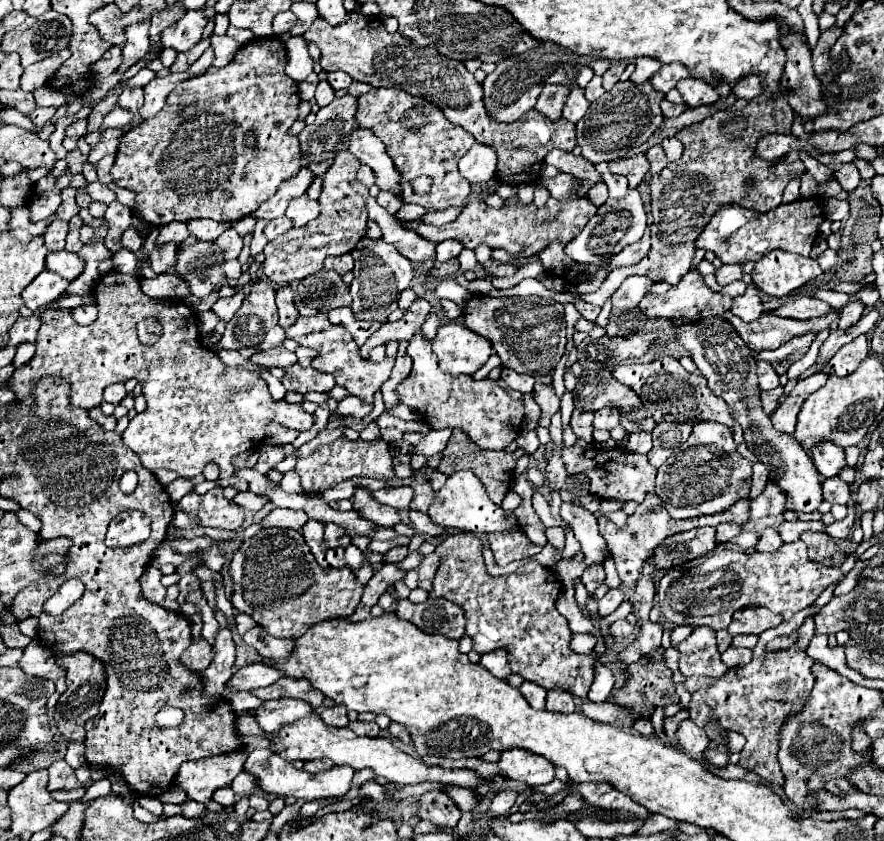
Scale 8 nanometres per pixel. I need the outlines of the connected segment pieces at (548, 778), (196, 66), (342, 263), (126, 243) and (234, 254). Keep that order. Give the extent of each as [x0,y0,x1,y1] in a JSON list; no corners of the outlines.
[[497,747,555,785],[189,47,215,75],[325,253,353,275],[123,229,143,253],[215,228,243,259]]

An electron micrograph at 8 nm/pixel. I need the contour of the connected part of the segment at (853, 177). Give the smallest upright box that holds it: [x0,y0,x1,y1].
[835,163,861,193]

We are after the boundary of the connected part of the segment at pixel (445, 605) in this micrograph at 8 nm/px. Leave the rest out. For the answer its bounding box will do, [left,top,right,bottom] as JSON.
[397,597,465,639]

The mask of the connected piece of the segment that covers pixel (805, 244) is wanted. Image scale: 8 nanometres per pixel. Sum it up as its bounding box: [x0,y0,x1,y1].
[695,199,823,263]

